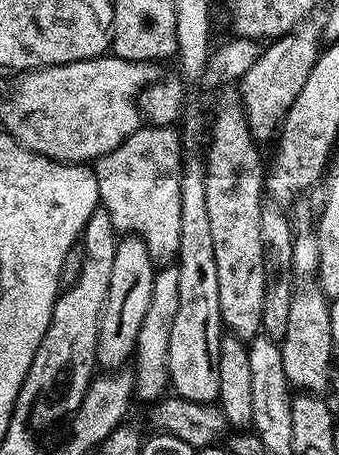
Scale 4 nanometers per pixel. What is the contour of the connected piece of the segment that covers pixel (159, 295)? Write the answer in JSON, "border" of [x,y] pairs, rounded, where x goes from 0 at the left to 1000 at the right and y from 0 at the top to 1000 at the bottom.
{"border":[[[487,582],[454,593],[445,618],[445,662],[422,714],[410,714],[398,813],[392,815],[392,866],[407,879],[463,881],[499,851],[499,769],[504,767],[504,712],[528,690],[528,591],[519,582]]]}

